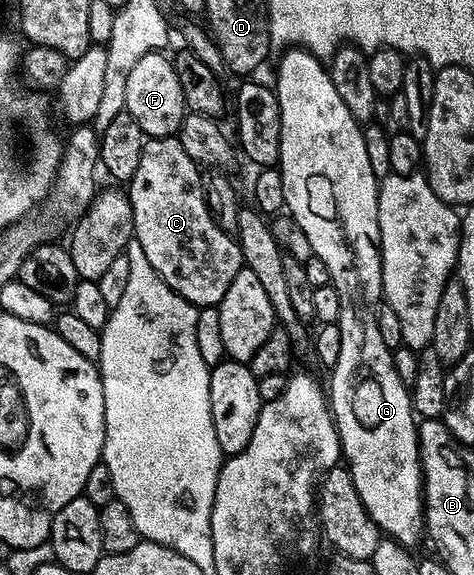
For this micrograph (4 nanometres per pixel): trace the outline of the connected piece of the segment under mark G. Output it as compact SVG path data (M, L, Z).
M291 47L286 50L287 53L279 61L279 74L273 80L273 88L279 106L281 107L281 155L279 156L278 170L285 183L285 209L289 216L295 220L297 227L305 231L309 239L309 247L312 254L329 267L331 276L331 286L337 291L341 298L341 315L337 322L341 331L341 355L337 355L337 363L330 370L331 389L329 385L329 408L332 417L335 418L335 430L339 432L339 443L341 446L341 457L345 462L345 467L351 473L353 483L357 487L357 495L361 495L361 501L369 511L369 515L379 525L380 530L390 540L398 541L404 547L415 547L419 541L419 536L425 533L425 510L423 507L423 468L419 462L419 426L417 424L417 414L412 408L412 394L408 386L403 385L398 378L397 371L394 370L394 359L392 349L385 347L385 339L381 339L381 331L377 327L377 310L381 304L383 294L382 281L382 255L380 253L379 227L378 227L378 195L381 184L380 178L376 177L373 167L369 163L369 151L365 149L365 139L363 138L363 129L355 121L353 115L349 113L349 108L337 95L337 88L333 85L333 79L328 73L328 66L320 58L308 53L302 47Z

